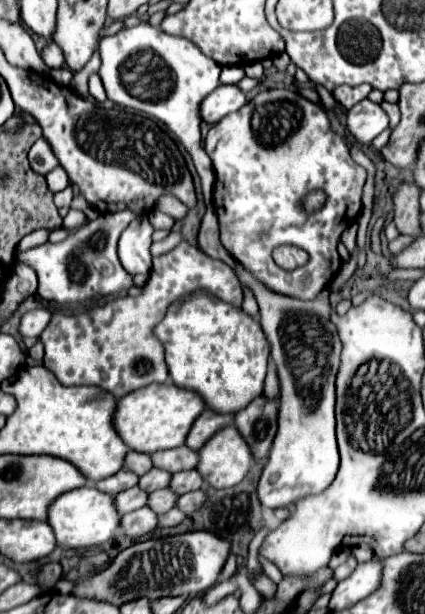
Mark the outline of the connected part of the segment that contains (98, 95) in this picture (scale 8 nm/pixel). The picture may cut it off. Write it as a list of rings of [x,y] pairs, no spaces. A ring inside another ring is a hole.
[[[92,74],[92,76],[90,76],[90,94],[92,94],[98,102],[104,102],[104,100],[106,100],[106,90],[104,90],[98,74]]]

